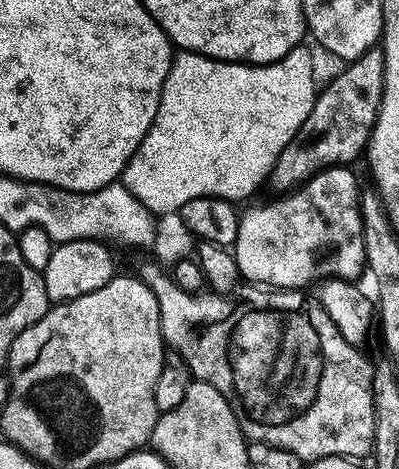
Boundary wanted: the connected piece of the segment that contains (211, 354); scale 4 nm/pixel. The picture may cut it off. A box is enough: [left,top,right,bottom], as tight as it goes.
[139,266,229,386]

